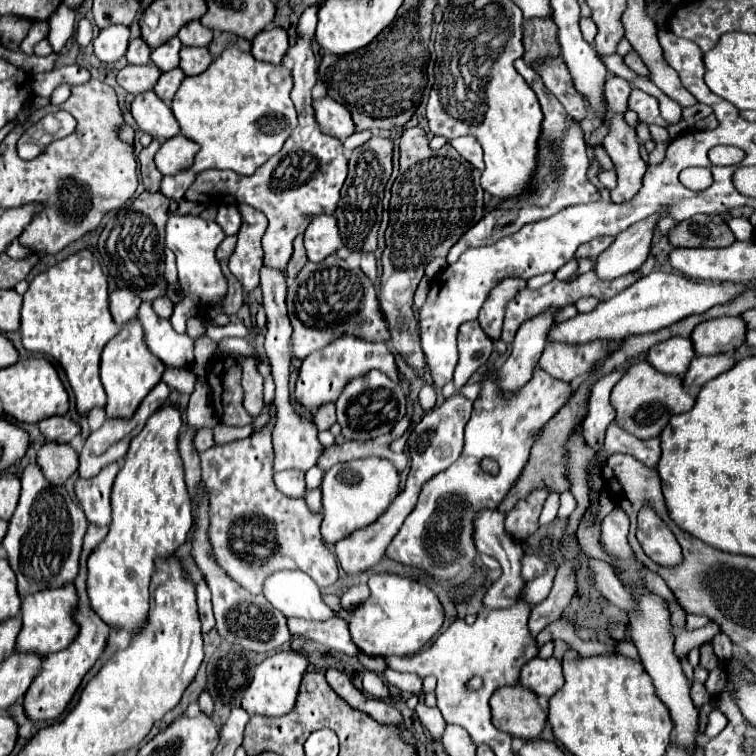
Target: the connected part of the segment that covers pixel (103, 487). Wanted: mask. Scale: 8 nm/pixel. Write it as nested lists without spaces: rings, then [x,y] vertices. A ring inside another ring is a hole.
[[[111,463],[95,475],[95,479],[79,479],[75,483],[77,499],[87,515],[89,523],[95,525],[109,525],[111,523],[111,505],[109,495],[115,481],[115,475],[119,471],[119,463]]]

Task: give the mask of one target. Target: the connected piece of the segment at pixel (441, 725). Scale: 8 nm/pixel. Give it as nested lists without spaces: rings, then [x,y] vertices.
[[[419,703],[417,709],[415,709],[417,717],[421,719],[421,723],[429,729],[429,733],[433,735],[433,741],[441,745],[441,737],[443,737],[443,731],[445,731],[445,719],[441,715],[441,711],[437,707],[427,707],[425,703]]]

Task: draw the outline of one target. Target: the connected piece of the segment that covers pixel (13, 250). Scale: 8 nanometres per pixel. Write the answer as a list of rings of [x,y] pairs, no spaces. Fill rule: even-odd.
[[[13,241],[13,243],[5,249],[5,253],[7,253],[9,257],[13,257],[13,259],[23,259],[23,257],[27,257],[31,251],[29,251],[27,247],[23,247],[19,241]]]

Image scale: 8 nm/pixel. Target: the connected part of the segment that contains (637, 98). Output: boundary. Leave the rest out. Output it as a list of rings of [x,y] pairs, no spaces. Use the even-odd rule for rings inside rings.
[[[633,89],[629,95],[629,109],[633,109],[639,117],[639,121],[651,125],[651,123],[659,123],[661,127],[667,127],[667,121],[661,119],[659,113],[659,101],[647,93],[643,93],[641,89]]]

